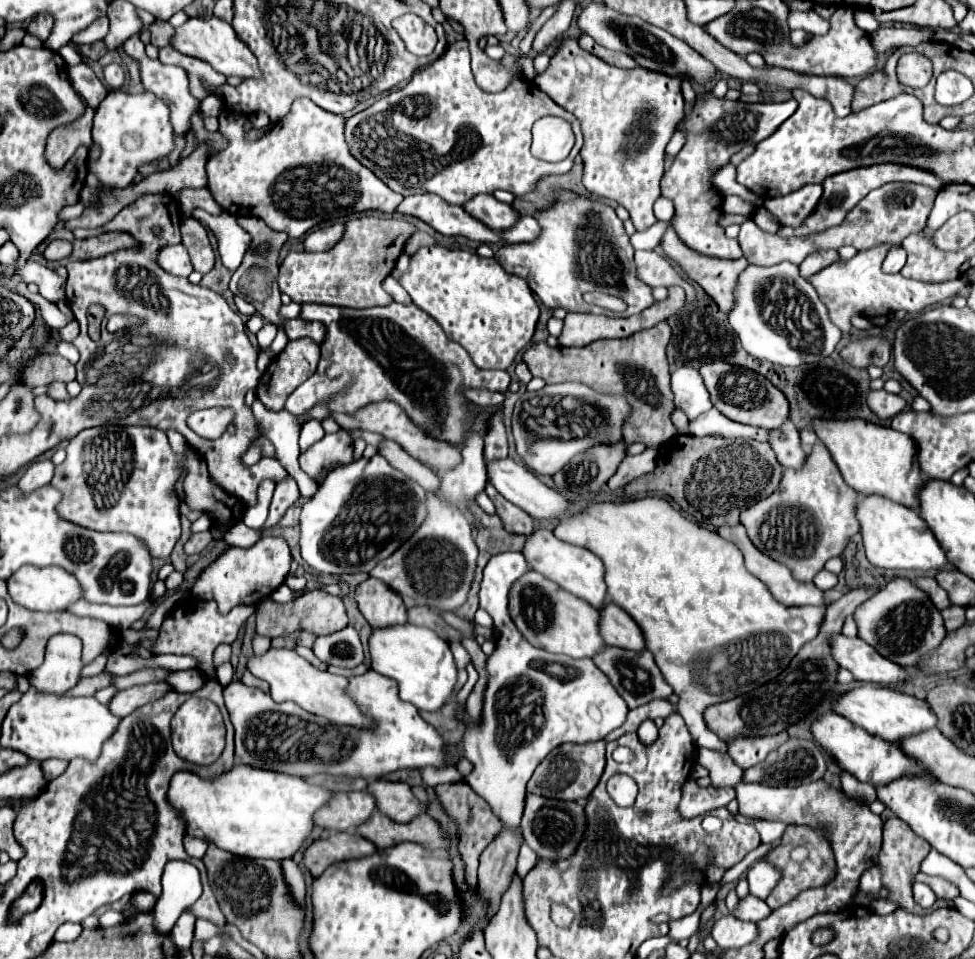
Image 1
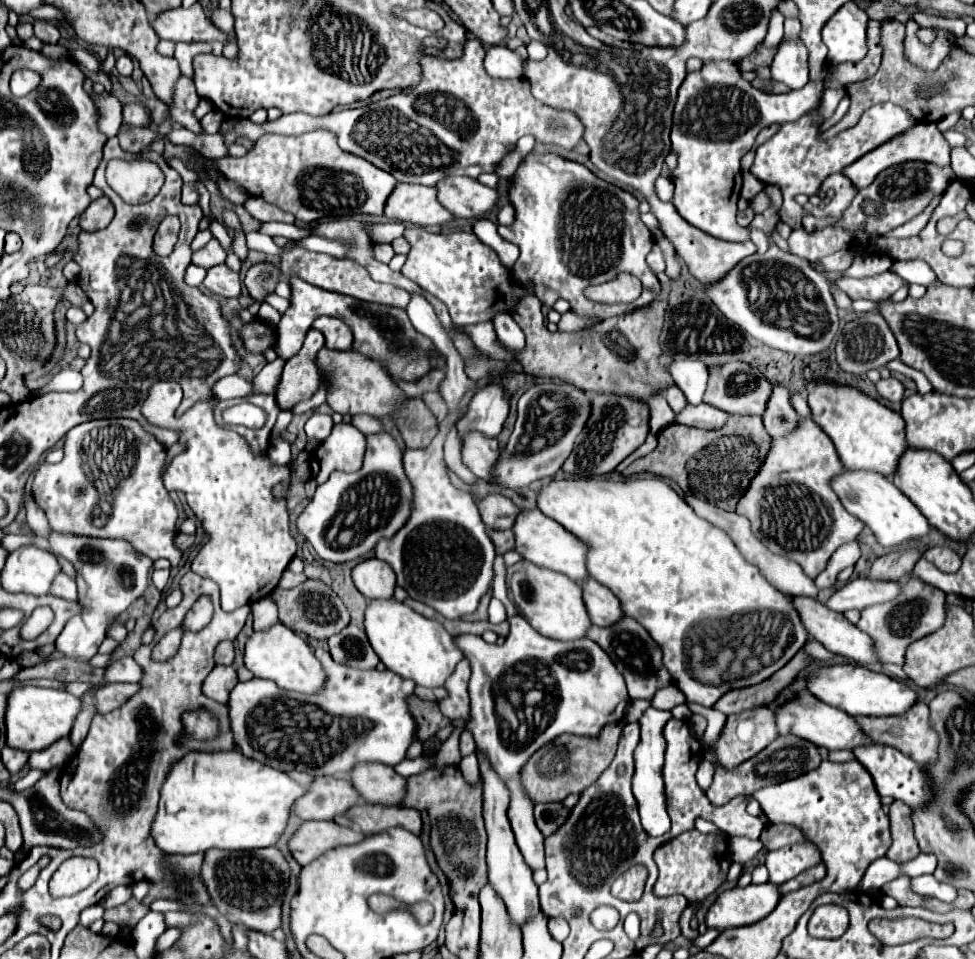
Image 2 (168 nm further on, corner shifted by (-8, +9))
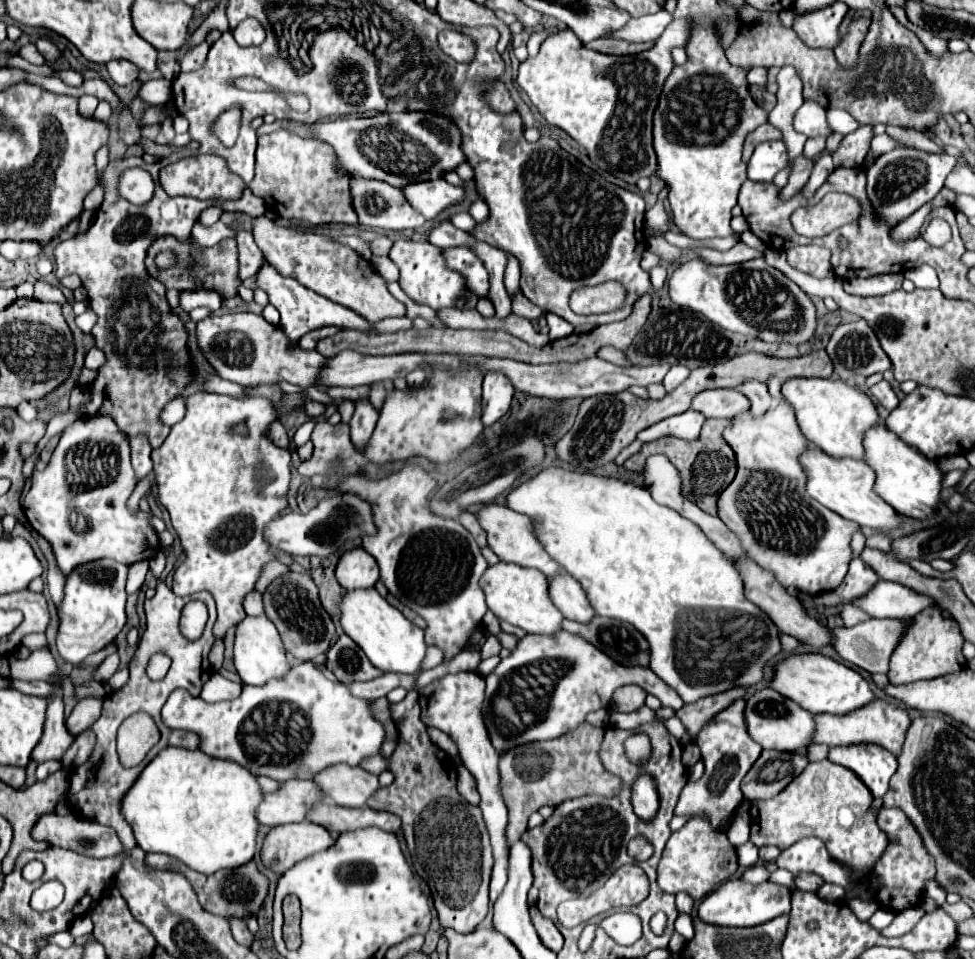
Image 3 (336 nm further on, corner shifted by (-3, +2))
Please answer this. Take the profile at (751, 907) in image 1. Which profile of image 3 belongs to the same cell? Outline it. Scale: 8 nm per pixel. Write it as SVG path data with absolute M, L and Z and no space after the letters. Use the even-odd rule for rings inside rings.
M744 879L724 881L714 893L710 893L698 907L698 917L704 923L726 925L726 927L754 927L766 923L778 915L790 913L790 889L764 881L760 885L750 885Z

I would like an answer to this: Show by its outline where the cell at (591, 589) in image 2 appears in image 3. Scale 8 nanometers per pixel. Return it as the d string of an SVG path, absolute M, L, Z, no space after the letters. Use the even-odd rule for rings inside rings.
M564 571L558 577L550 579L550 601L554 601L554 605L558 605L560 613L566 619L586 623L594 617L594 609L588 603L584 589L580 587L580 583L574 577L570 577Z

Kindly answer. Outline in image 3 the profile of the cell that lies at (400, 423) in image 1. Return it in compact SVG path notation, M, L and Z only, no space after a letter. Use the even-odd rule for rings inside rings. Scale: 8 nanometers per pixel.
M254 313L210 315L198 321L196 341L206 361L222 379L246 387L280 381L300 387L312 387L324 365L324 357L318 351L306 351L300 345L294 345L294 349L290 349L286 333L282 333L278 325L270 325L262 315Z

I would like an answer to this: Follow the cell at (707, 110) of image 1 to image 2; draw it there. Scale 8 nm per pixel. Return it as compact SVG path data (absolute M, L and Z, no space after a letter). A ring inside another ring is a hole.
M709 62L703 64L699 72L689 72L685 82L679 88L679 98L675 104L675 114L673 114L673 130L671 130L671 142L673 150L677 150L679 160L677 168L673 170L673 184L675 184L675 194L673 194L673 206L677 212L695 228L701 228L705 234L727 240L727 242L745 242L749 240L749 228L741 228L735 222L737 214L737 200L739 200L739 190L741 190L741 158L745 152L751 150L755 144L757 134L771 126L771 124L787 124L803 114L809 114L817 108L819 104L821 90L815 82L805 84L799 90L791 90L787 94L767 94L757 88L753 88L749 82L741 78L737 72L737 66L733 62Z

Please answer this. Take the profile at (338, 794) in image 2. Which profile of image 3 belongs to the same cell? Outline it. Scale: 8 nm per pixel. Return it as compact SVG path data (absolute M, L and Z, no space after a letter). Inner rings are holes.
M284 781L278 791L262 795L256 817L260 825L270 827L298 823L304 821L308 809L322 799L324 795L314 781Z

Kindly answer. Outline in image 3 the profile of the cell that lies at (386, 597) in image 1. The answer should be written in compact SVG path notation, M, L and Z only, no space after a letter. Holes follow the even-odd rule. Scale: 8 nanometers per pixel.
M362 547L346 551L336 565L336 579L344 589L374 587L380 579L376 559Z

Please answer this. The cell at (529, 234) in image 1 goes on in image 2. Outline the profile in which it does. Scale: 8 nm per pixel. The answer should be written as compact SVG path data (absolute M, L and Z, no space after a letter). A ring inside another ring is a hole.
M511 204L501 206L499 214L497 214L497 220L499 220L501 226L511 226L515 222L515 208Z

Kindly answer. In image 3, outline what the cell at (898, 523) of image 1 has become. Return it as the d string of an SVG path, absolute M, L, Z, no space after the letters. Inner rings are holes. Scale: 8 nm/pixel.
M808 447L798 457L798 461L808 477L808 495L818 503L822 503L824 507L836 511L838 515L858 525L868 525L870 529L882 531L882 533L890 533L902 523L898 513L874 493L874 471L864 461L850 459L850 457L844 457L844 459L830 457L818 447Z

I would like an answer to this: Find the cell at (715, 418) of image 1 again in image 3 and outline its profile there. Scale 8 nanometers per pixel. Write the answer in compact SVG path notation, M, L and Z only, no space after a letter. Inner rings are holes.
M688 409L686 413L674 415L670 419L662 419L660 423L654 423L652 427L644 429L642 433L638 433L638 441L648 443L648 441L656 441L662 435L678 437L684 441L694 441L694 439L698 439L698 433L700 433L704 421L706 419L702 413Z

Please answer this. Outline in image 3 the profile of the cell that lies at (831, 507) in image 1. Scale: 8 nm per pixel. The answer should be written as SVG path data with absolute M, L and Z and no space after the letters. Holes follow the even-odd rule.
M780 401L762 417L752 417L750 411L740 413L730 421L722 437L730 447L734 447L738 473L718 497L718 517L730 531L738 533L746 553L750 553L760 567L772 571L784 587L794 585L798 591L812 596L822 591L834 591L842 583L842 577L846 577L846 569L852 559L850 535L858 525L826 509L806 493L806 475L802 473L796 455L808 447L808 441L800 433L794 409L786 401Z

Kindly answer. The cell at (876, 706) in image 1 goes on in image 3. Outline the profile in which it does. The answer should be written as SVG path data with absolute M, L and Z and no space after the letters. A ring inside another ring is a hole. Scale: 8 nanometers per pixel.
M796 653L786 657L774 667L774 677L770 681L770 689L790 697L794 703L802 705L810 713L836 713L844 715L874 701L874 695L866 683L866 679L854 669L838 663L820 653Z

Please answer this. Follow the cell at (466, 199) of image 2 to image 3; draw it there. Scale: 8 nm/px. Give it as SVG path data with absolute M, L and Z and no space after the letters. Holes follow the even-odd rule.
M434 179L434 181L418 181L414 185L406 185L404 197L422 213L426 219L434 219L444 207L458 203L464 197L462 187L450 185L444 179Z

